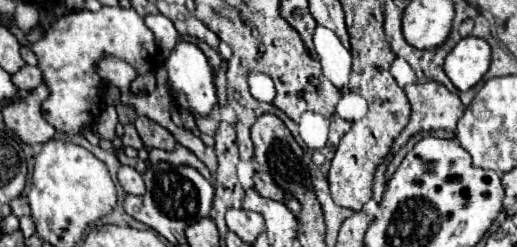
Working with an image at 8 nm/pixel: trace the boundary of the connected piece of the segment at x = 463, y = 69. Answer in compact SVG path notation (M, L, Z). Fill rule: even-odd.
M466 36L446 56L444 72L450 82L466 92L482 80L490 68L490 46L484 38Z

